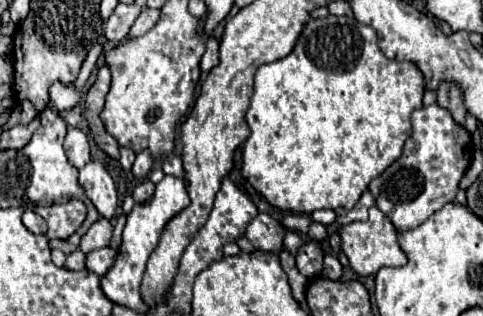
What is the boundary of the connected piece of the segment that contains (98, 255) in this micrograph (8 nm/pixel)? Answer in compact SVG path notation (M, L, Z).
M103 247L103 249L97 249L97 251L91 251L87 255L87 269L95 271L97 275L105 275L109 271L109 267L113 265L115 261L115 251L111 247Z

